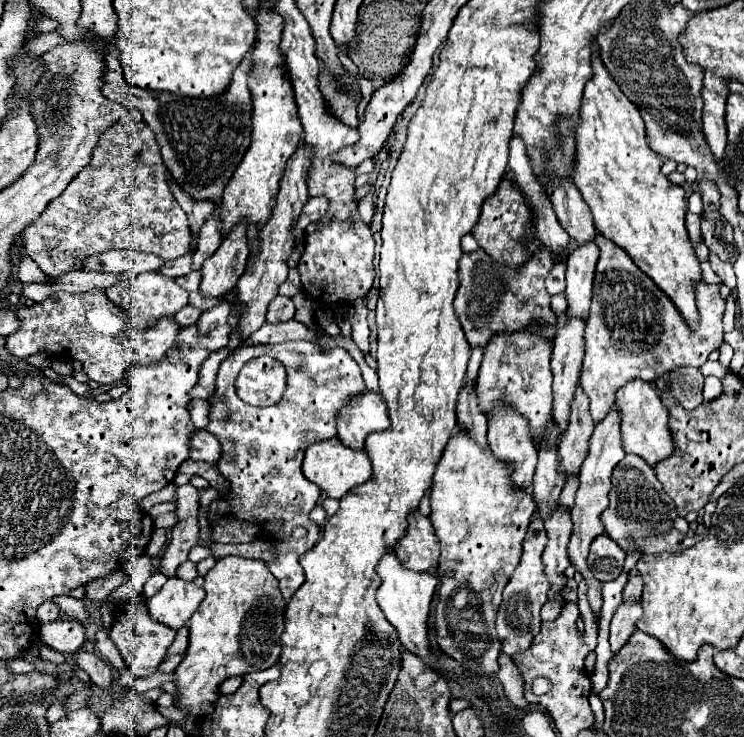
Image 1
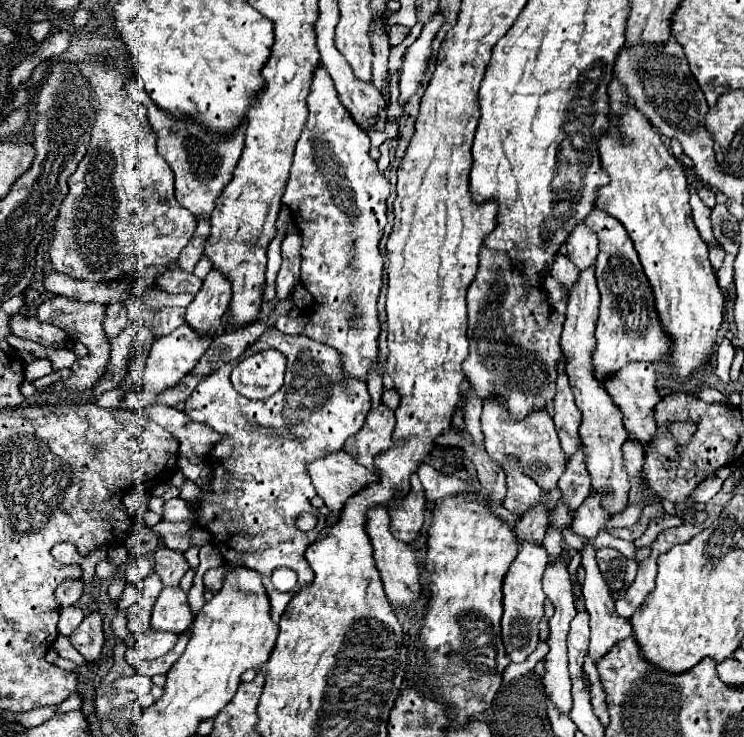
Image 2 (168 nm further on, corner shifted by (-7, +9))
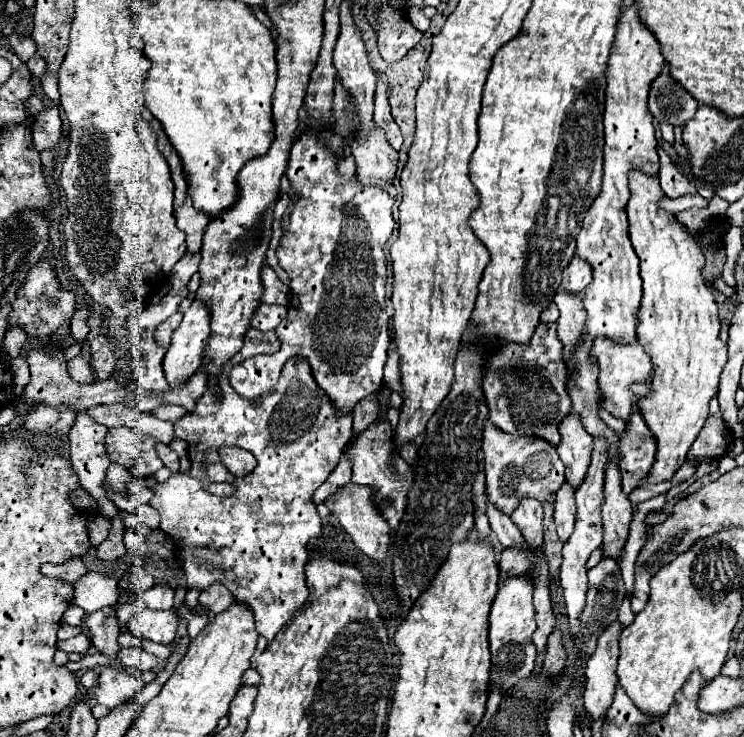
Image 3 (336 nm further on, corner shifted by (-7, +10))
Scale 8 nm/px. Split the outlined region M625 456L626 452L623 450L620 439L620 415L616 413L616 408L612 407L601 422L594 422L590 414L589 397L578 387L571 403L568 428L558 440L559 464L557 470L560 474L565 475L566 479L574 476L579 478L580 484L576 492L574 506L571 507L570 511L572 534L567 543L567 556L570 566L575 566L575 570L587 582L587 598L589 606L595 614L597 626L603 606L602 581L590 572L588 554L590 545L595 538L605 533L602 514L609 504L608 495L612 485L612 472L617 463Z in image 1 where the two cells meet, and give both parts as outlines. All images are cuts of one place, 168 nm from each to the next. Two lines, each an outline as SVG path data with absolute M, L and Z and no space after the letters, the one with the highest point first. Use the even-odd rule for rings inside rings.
M578 387L575 391L567 430L558 440L557 470L566 479L577 476L587 455L596 422L590 414L590 400Z
M616 408L607 413L607 416L596 423L593 435L590 439L589 455L583 461L580 473L577 475L580 484L576 492L574 506L571 507L570 517L572 523L572 534L567 543L567 556L570 566L575 566L575 570L585 580L587 585L587 598L593 614L595 614L595 622L599 624L601 618L601 609L603 606L602 581L590 572L588 566L588 554L590 545L600 534L605 533L605 527L602 522L602 514L608 508L608 495L611 490L612 472L622 458L626 456L623 450L622 441L620 439L620 415L616 413Z

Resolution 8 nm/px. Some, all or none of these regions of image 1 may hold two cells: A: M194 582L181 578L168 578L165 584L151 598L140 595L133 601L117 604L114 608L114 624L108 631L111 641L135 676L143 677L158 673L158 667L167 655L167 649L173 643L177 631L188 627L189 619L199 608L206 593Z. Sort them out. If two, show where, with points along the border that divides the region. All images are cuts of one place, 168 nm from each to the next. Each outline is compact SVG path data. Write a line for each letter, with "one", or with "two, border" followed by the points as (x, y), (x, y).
A: two, border (146, 599), (145, 604), (150, 616), (176, 631)

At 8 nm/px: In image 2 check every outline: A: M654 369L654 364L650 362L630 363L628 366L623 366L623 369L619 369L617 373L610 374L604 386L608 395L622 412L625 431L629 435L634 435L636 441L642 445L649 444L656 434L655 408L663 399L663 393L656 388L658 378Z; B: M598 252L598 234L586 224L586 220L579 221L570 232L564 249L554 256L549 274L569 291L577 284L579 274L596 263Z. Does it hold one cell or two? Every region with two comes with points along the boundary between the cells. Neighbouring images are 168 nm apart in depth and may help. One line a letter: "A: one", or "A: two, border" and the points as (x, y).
A: one
B: two, border (564, 249), (566, 257), (580, 272)

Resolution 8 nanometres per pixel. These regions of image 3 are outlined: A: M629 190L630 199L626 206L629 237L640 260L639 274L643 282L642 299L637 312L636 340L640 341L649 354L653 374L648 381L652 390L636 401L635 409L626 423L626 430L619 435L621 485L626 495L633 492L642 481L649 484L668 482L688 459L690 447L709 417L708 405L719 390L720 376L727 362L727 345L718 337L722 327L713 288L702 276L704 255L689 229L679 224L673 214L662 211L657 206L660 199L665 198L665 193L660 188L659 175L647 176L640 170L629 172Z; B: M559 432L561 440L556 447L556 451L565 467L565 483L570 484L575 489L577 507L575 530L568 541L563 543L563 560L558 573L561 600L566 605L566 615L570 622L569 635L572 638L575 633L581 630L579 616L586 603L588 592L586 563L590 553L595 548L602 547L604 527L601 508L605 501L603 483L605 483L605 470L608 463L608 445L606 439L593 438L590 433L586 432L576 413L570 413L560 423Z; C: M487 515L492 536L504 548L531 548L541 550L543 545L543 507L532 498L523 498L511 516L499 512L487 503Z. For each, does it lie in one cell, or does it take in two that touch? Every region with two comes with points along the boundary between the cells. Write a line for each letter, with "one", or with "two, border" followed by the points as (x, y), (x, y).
A: two, border (635, 409), (644, 420), (655, 440), (655, 455), (653, 463), (644, 478), (645, 480)
B: two, border (594, 438), (591, 443), (592, 449), (588, 469), (581, 483), (575, 489)
C: two, border (511, 516), (510, 519), (527, 544)

